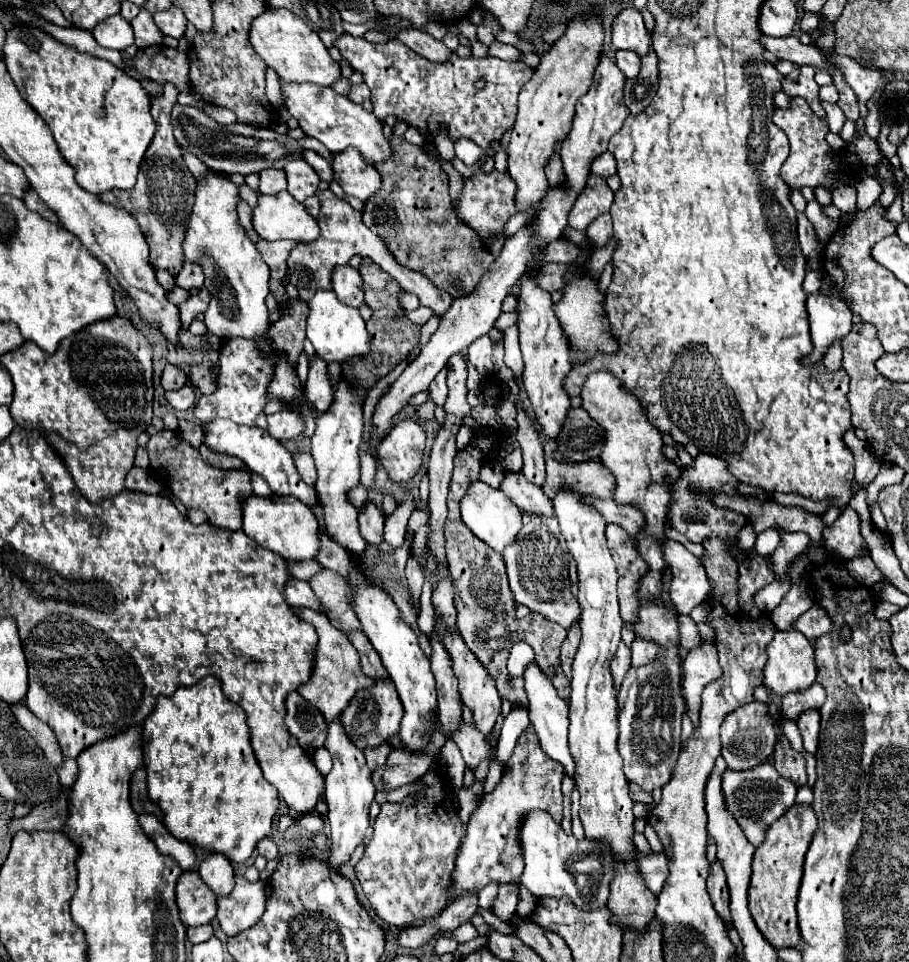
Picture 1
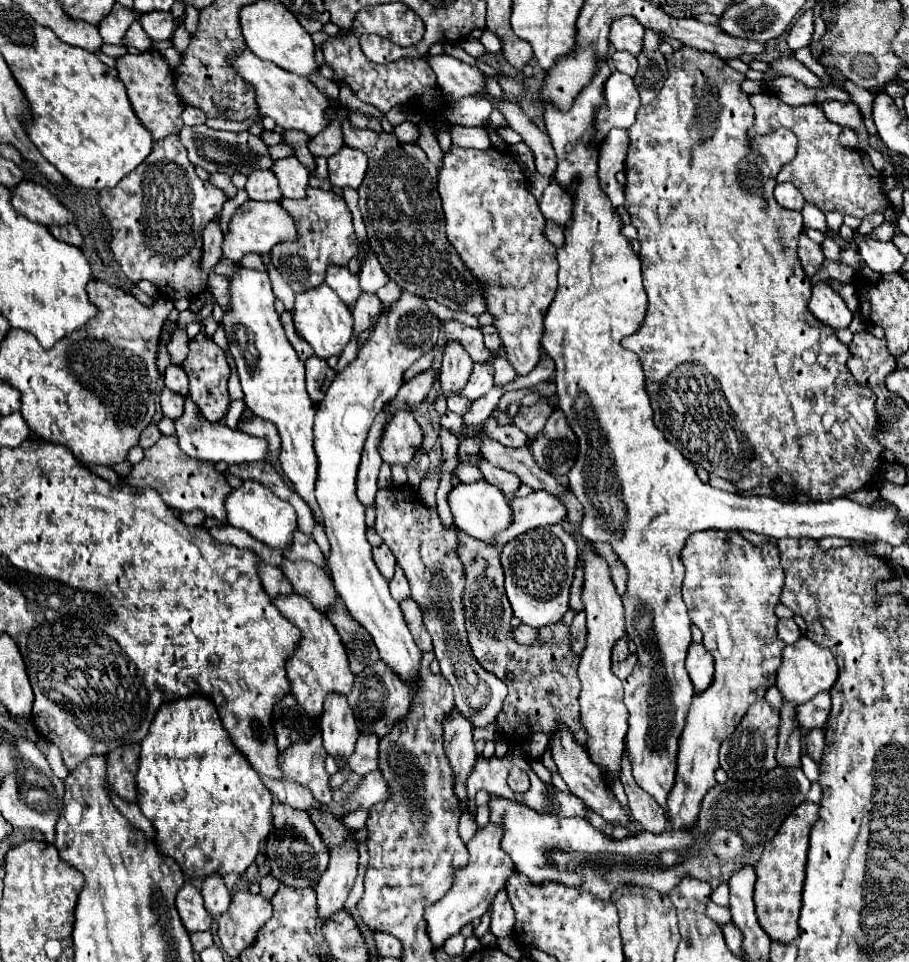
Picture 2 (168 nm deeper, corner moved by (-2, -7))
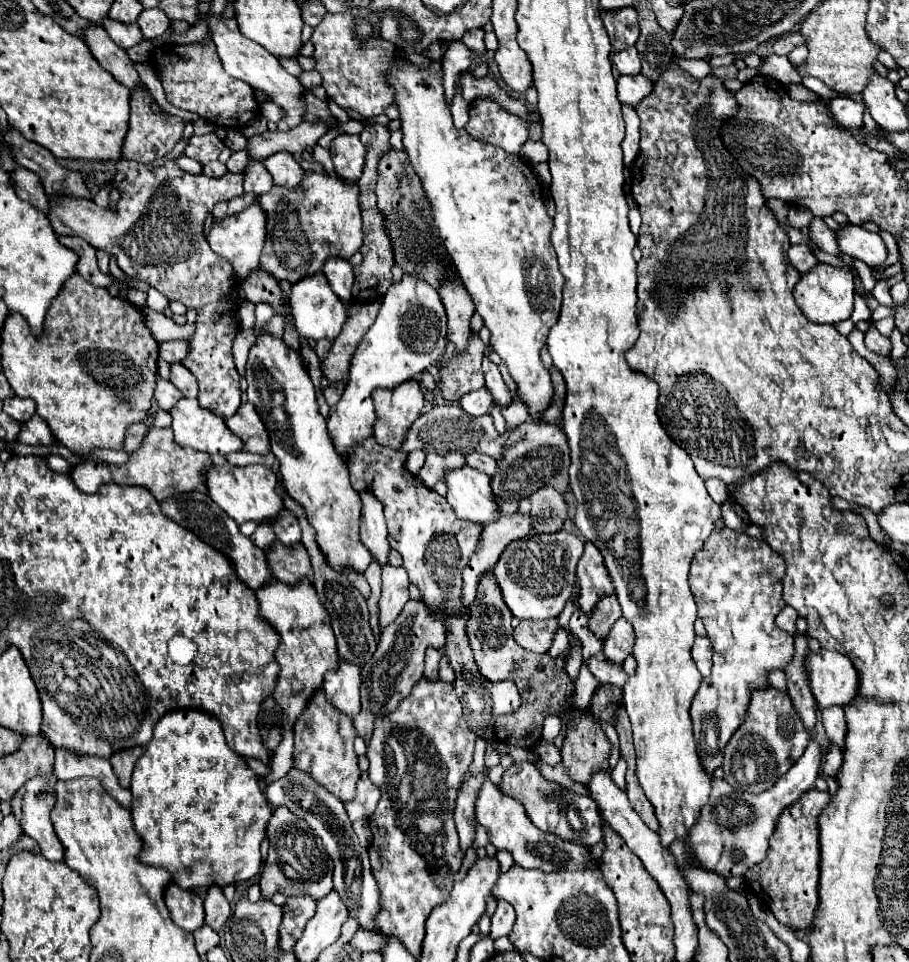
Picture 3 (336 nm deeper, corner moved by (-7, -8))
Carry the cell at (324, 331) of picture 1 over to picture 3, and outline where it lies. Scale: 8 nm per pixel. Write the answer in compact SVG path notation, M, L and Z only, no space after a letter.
M313 274L313 278L305 278L291 286L291 314L295 318L295 326L299 336L311 340L331 340L341 334L345 322L347 322L347 306L333 294L333 290L327 286L327 278L323 274Z

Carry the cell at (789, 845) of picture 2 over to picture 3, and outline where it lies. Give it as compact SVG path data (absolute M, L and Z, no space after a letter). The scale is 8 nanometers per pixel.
M811 790L803 794L793 806L789 806L781 818L777 820L773 838L769 840L769 852L763 862L753 866L749 874L745 874L747 886L755 892L755 896L765 900L777 920L781 920L791 930L809 930L819 896L819 826L817 818L821 810L829 804L829 792Z

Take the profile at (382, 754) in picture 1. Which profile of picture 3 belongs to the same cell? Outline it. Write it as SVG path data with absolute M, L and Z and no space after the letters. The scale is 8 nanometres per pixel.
M363 710L363 712L353 720L355 730L357 730L357 736L361 736L361 738L365 740L365 744L369 744L369 740L371 740L373 722L375 722L375 718L373 718L373 714L369 714L367 710Z

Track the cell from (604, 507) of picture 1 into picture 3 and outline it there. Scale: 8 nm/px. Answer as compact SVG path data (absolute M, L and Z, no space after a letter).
M451 402L451 404L435 406L433 410L421 414L413 422L409 436L403 442L403 452L413 452L417 448L421 448L421 450L431 448L439 454L461 452L463 456L467 456L471 452L483 452L483 454L489 454L491 458L495 458L499 462L499 460L503 460L503 446L505 446L505 436L497 432L493 418L489 414L473 418L473 416L465 414L465 410L461 410L459 402Z

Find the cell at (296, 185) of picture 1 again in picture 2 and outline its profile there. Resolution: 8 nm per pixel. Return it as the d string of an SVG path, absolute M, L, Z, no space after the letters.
M296 157L276 159L272 165L272 173L276 175L276 179L280 183L280 191L284 193L284 197L290 197L290 199L302 199L304 197L310 171L300 161L296 161Z

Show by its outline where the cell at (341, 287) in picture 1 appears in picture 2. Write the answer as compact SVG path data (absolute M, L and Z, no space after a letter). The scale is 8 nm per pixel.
M330 265L326 269L326 285L330 289L336 291L336 295L348 305L352 307L360 295L360 285L358 285L358 277L352 275L346 267L340 265Z

